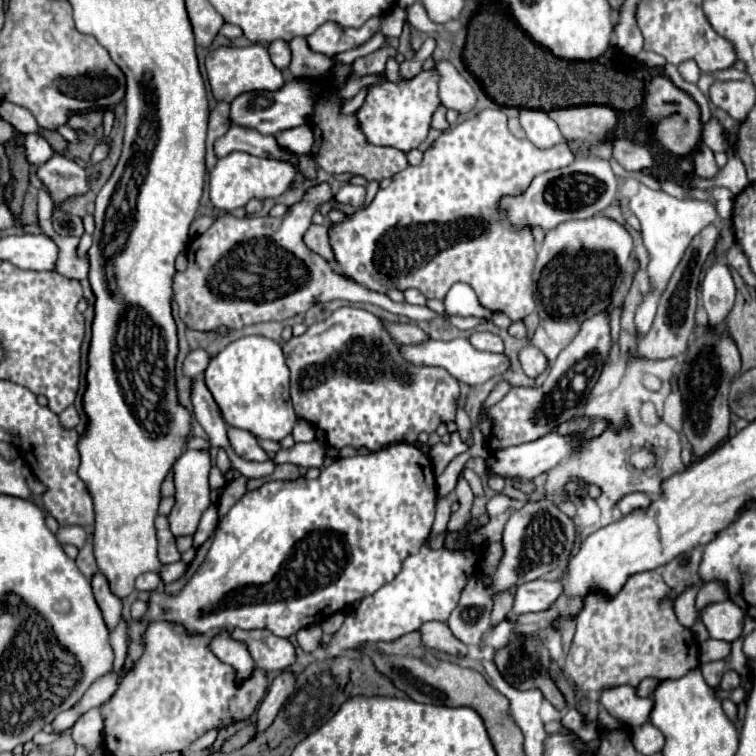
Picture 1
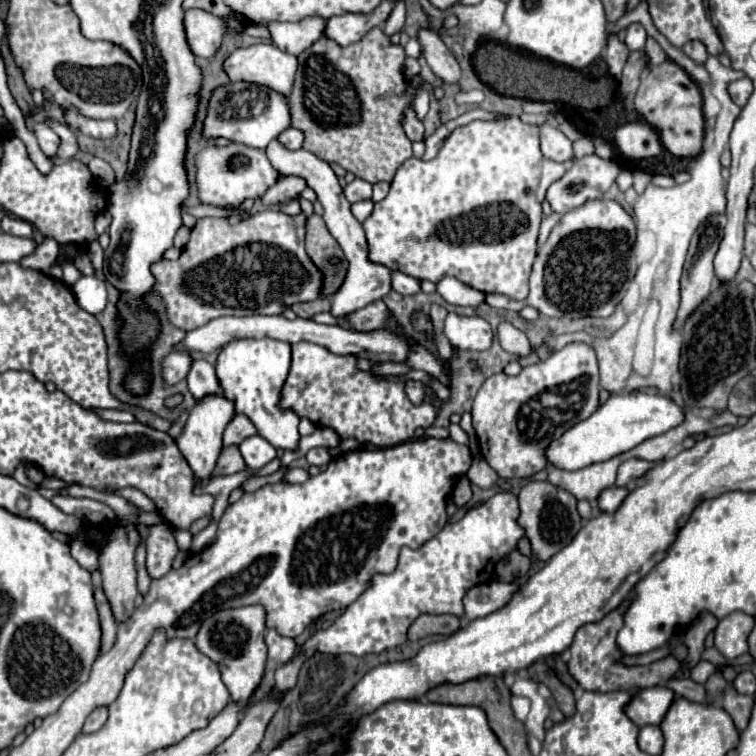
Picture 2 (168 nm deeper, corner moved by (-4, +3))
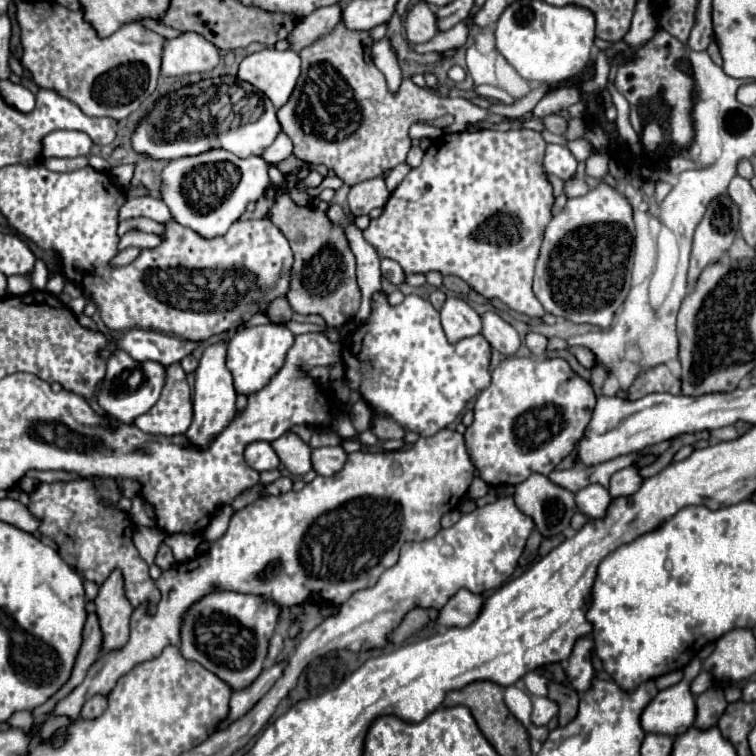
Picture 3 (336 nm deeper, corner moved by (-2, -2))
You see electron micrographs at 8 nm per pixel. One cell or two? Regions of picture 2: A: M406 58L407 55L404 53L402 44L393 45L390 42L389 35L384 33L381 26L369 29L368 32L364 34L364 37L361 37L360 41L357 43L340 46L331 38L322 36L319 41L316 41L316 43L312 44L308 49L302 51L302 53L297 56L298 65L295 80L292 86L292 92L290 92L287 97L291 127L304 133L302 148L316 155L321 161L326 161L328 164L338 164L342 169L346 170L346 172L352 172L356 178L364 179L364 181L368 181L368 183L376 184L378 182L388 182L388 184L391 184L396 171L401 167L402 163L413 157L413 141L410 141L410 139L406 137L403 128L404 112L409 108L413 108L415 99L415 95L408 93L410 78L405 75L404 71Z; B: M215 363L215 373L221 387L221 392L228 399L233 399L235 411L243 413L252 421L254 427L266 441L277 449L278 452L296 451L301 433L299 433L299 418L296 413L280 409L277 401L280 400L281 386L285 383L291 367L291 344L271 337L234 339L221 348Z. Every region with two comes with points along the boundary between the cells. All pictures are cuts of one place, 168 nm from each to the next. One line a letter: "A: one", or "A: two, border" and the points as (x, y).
A: one
B: one

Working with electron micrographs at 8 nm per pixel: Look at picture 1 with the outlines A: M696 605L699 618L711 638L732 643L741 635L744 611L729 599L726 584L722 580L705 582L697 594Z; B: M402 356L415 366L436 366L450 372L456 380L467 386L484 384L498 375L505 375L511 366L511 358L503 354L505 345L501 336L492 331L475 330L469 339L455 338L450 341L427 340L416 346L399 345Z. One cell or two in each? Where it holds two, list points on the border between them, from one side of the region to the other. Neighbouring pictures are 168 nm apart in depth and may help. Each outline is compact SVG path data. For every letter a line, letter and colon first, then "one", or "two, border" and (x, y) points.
A: two, border (728, 599), (709, 601), (698, 610)
B: two, border (469, 339), (478, 350), (502, 353)

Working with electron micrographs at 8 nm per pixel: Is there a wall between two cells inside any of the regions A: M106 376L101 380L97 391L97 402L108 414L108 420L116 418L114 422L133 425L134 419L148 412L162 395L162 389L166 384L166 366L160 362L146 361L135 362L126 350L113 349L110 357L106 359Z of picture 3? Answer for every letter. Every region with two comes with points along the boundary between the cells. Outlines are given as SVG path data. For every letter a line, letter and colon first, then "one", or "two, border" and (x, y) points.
A: one

